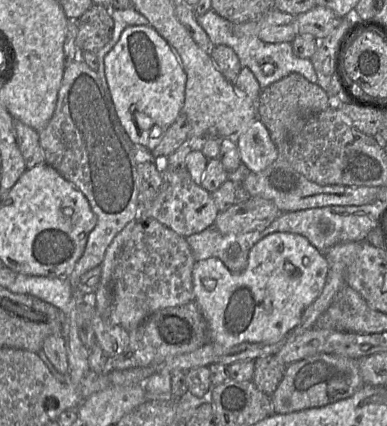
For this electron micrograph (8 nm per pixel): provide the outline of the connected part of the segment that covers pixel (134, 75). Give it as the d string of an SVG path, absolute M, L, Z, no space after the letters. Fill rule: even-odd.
M150 25L126 27L104 58L109 92L120 123L135 146L156 147L181 113L186 73L167 41Z

